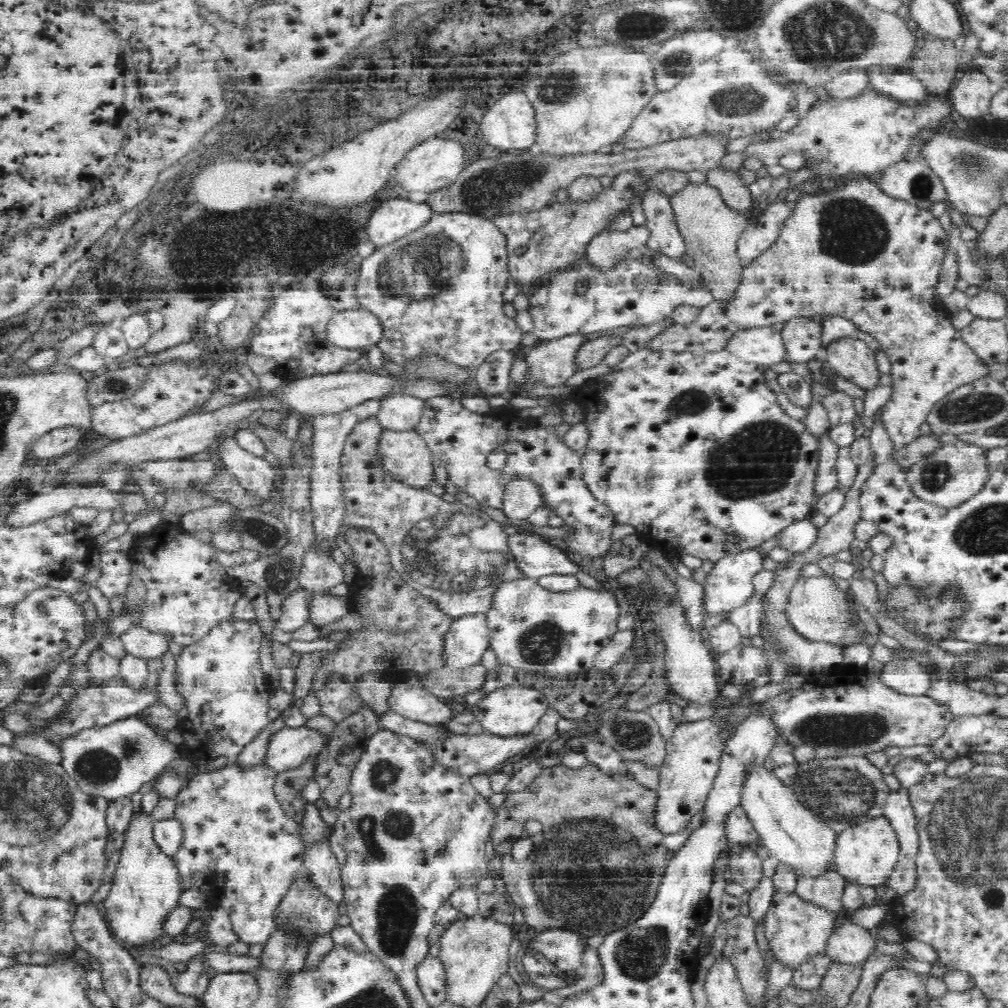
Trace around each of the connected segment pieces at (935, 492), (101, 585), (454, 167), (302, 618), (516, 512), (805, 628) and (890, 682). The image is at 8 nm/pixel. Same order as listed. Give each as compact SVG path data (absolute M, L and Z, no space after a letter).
M956 441L952 444L941 444L932 454L911 466L906 471L906 483L912 494L921 501L944 507L956 506L975 497L984 489L993 471L988 462L986 448Z
M110 551L100 555L100 560L102 560L102 564L100 564L101 576L95 587L110 602L116 596L126 597L133 576L132 560L122 551Z
M430 138L417 146L414 146L395 167L396 177L402 193L425 192L432 194L446 186L452 185L456 178L466 168L464 163L464 148L456 142L450 140L440 140L440 138Z
M302 588L287 596L281 607L281 613L275 616L277 627L287 633L302 628L310 621L310 608L312 608L314 592Z
M516 479L504 486L503 513L512 520L526 520L541 507L539 487L528 479Z
M830 576L800 578L788 598L786 615L794 629L811 642L826 642L843 648L852 645L866 633L861 623L859 628L848 629L849 604L846 594L833 583Z
M891 661L877 675L886 688L906 696L924 696L932 678L915 661Z

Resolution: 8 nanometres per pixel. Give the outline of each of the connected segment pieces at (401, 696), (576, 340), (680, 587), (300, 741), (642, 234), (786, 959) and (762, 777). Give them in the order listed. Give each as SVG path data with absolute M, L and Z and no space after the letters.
M405 682L395 683L386 700L388 710L403 718L424 725L444 726L455 716L451 704L438 701L426 689L409 687Z
M573 334L547 341L532 349L524 360L530 380L548 388L558 388L565 384L576 372L574 354L584 342L584 336Z
M678 576L674 580L674 586L678 591L677 596L688 611L688 621L694 629L704 629L704 624L708 624L707 617L703 612L703 589L692 580Z
M282 728L268 738L264 765L274 773L284 773L306 762L308 756L320 752L322 736L308 728Z
M645 226L601 234L592 239L586 262L600 275L611 273L630 258L632 250L647 245L649 236Z
M774 888L772 904L762 920L769 948L775 960L796 968L810 954L824 953L829 936L834 932L838 915L813 902L804 900L796 892L777 890Z
M762 762L748 764L740 782L740 802L746 820L761 838L770 856L794 868L801 875L822 875L832 860L837 834L796 798L792 787L786 786Z

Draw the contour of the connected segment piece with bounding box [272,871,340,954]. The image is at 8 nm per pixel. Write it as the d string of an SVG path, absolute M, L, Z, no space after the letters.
M299 871L294 878L292 884L288 886L286 894L280 898L278 906L272 912L272 922L274 922L274 933L282 933L286 937L290 937L292 942L288 945L294 947L302 947L307 950L312 942L316 942L316 938L320 936L332 936L333 932L340 926L340 910L339 903L332 900L323 890L314 883L307 873Z

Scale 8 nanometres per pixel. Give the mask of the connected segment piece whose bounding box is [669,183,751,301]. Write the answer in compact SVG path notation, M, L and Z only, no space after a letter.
M690 184L682 192L670 196L676 229L685 242L685 254L694 261L696 273L712 291L716 301L730 300L740 284L743 265L737 258L740 235L750 226L751 218L730 208L721 193L708 184Z

